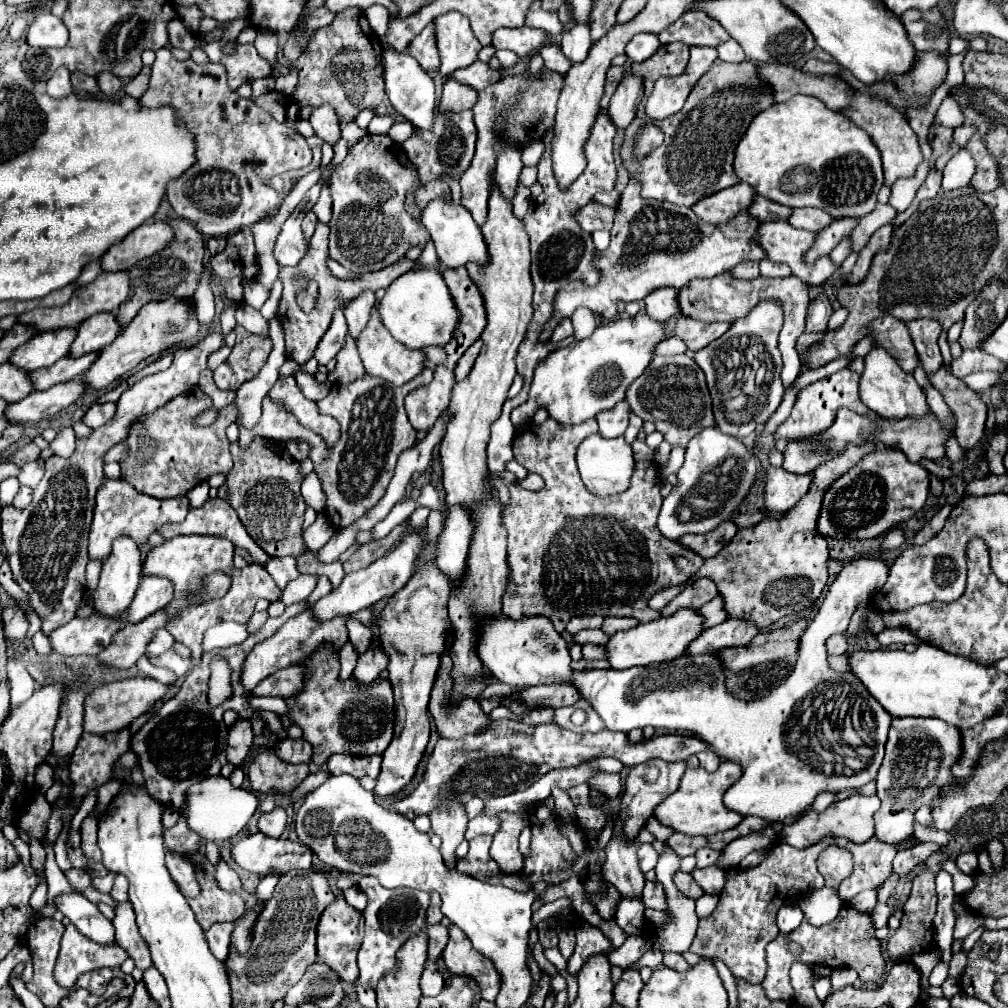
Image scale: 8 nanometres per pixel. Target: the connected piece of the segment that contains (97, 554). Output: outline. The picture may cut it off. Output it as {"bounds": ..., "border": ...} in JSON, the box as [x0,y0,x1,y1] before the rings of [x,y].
{"bounds":[88,478,190,560],"border":[[[106,478],[96,494],[96,508],[94,508],[92,528],[90,528],[90,546],[88,546],[90,558],[96,558],[96,560],[108,558],[112,542],[118,536],[130,536],[138,546],[146,546],[148,536],[152,532],[158,532],[160,526],[164,526],[166,522],[182,522],[186,518],[190,508],[188,508],[188,500],[184,498],[186,496],[158,500],[146,494],[140,494],[122,478],[118,480]]]}

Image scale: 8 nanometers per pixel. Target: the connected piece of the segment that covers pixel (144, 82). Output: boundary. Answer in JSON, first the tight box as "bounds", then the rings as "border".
{"bounds":[126,68,150,98],"border":[[[142,68],[142,72],[128,82],[126,94],[132,98],[140,98],[140,94],[148,88],[148,78],[150,78],[150,68]]]}

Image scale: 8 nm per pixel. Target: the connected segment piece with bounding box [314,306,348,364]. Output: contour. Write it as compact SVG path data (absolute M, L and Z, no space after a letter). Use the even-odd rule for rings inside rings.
M338 306L332 316L332 324L326 330L326 336L320 340L320 344L316 348L314 358L320 364L328 364L338 354L338 350L344 346L346 332L348 332L348 328L346 328L346 318L344 318L344 307Z

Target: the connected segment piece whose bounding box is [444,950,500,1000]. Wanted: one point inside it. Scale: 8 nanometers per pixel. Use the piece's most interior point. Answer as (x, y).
(469, 963)

